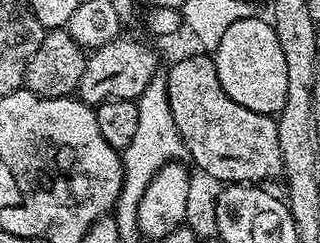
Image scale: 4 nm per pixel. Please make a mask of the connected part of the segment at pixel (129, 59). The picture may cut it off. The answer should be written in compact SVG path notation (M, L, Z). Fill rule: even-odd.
M119 36L93 51L84 64L84 76L80 76L76 94L87 106L97 108L108 100L141 99L141 94L150 86L154 73L158 70L158 58L150 46L137 42L134 38Z

